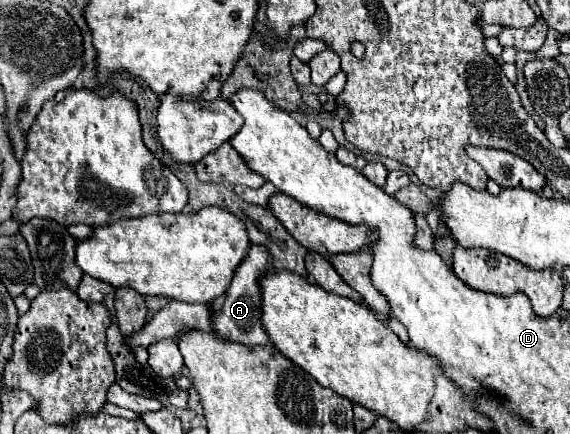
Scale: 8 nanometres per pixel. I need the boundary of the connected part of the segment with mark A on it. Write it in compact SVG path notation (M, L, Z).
M252 244L250 252L246 254L246 260L240 264L238 272L234 274L234 280L226 294L222 294L218 300L212 302L216 318L214 318L214 332L222 338L230 338L234 342L242 342L248 346L256 344L268 344L268 334L262 328L262 288L260 280L266 276L268 266L272 264L272 254L262 244Z

